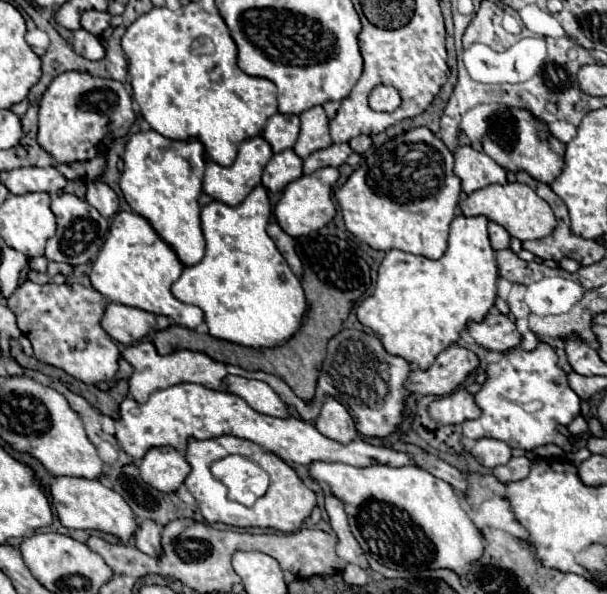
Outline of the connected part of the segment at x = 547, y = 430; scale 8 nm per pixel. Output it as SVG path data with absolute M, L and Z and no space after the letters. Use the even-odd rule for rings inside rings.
M537 343L533 351L509 349L501 353L499 361L489 363L485 369L485 383L475 395L475 403L481 409L481 417L475 421L465 421L461 425L463 437L477 441L483 437L493 437L505 441L509 447L521 447L525 451L541 447L547 443L559 445L563 451L571 451L571 441L567 435L557 431L557 425L569 425L581 411L579 395L567 385L565 371L557 365L557 353L547 343ZM531 401L543 401L543 409L527 413L521 405Z

